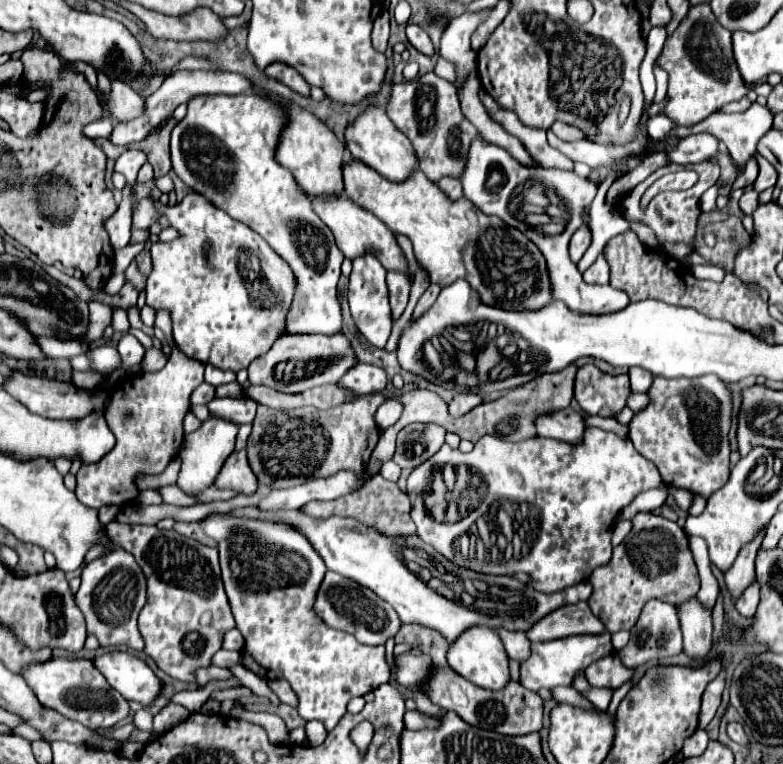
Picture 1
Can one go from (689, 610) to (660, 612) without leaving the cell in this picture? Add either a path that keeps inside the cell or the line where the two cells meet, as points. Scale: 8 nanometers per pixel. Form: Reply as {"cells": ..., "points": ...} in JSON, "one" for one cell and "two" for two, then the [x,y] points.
{"cells":"two","points":[[676,606],[677,620],[679,620],[680,622],[680,629],[682,629],[682,635],[684,638],[684,650]]}

